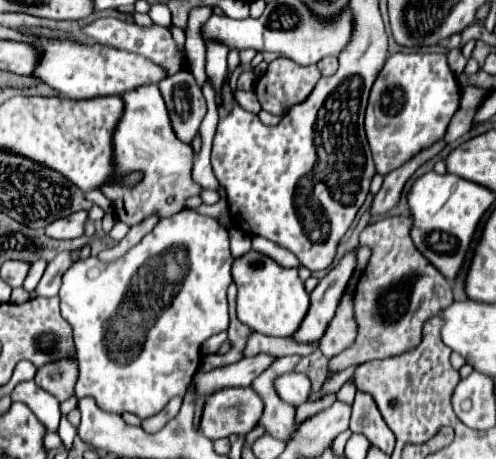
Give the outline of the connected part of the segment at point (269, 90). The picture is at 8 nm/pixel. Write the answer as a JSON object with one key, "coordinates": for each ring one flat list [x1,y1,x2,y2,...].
{"coordinates":[[277,57,257,79,255,95,261,103,261,109,281,115,285,107,301,103,301,99,313,91,319,77,321,73,317,65,303,67,285,57]]}

